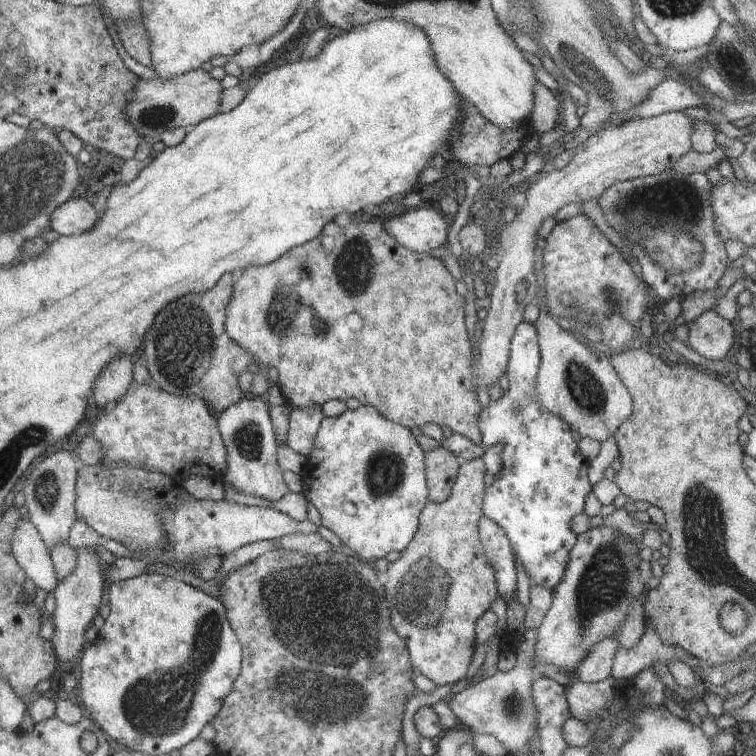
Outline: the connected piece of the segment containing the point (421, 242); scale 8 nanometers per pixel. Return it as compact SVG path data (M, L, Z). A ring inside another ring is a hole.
M429 204L410 211L401 216L381 218L383 229L400 246L417 253L429 253L434 248L443 247L447 240L450 219L438 207Z

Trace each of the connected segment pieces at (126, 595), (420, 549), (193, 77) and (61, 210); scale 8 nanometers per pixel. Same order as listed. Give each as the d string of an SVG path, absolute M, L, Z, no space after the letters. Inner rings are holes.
M141 574L137 577L112 583L108 593L108 605L110 614L99 631L96 644L91 646L87 643L81 652L77 671L81 676L80 696L86 712L108 736L108 739L116 746L138 751L145 755L168 755L172 750L186 746L199 736L200 731L206 724L211 724L220 712L223 700L232 692L233 682L238 678L241 671L242 645L239 638L232 630L223 602L215 599L203 591L163 574Z
M481 457L461 461L450 496L444 502L430 501L423 506L416 534L410 544L401 552L399 559L383 564L388 574L384 587L392 628L406 645L413 672L425 676L437 687L455 684L468 674L477 644L476 621L490 610L492 602L499 595L495 570L486 556L478 532L487 488L484 483L486 471Z
M201 68L169 79L140 78L131 92L131 97L127 98L125 113L142 138L152 136L158 140L165 130L178 127L190 130L204 119L218 114L222 93L220 81Z
M83 198L68 199L57 206L50 217L50 229L62 236L88 232L99 219L96 209Z

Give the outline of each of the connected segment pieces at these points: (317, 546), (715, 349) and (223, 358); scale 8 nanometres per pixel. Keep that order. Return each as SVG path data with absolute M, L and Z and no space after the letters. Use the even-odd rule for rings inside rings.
M292 533L273 541L278 551L297 552L303 555L318 556L325 552L338 550L318 533Z
M716 311L703 312L689 324L687 346L705 359L722 361L734 342L733 324Z
M226 274L204 294L188 294L166 306L148 330L141 357L153 381L167 393L194 395L212 404L216 412L246 397L238 386L238 375L253 369L253 358L226 332L225 316L237 274ZM184 302L184 308L182 308Z

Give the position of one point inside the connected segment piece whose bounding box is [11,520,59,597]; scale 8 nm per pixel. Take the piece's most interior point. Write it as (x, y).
(34, 558)

